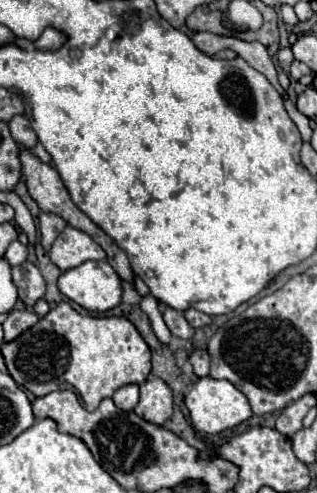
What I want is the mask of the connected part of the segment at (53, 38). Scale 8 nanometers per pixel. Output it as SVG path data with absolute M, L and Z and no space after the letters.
M46 28L44 34L36 40L36 42L28 42L28 40L16 40L18 46L24 46L26 50L28 48L40 48L40 50L56 50L60 44L64 44L64 34L60 34L58 30L54 28Z

